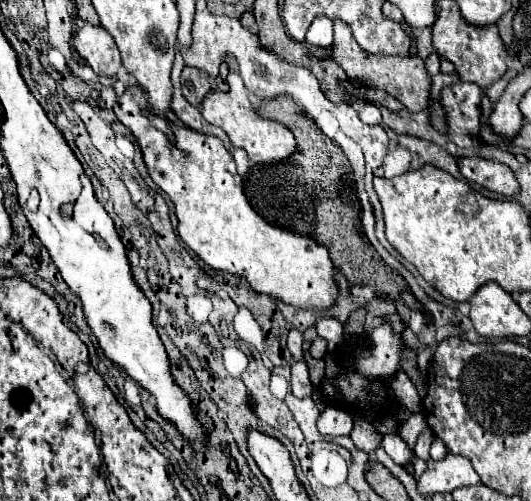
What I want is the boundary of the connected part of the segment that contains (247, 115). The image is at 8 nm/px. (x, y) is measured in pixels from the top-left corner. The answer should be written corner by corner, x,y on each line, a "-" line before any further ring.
230,82
230,92
220,92
220,90
210,90
206,94
206,98
202,100
202,116
214,124
214,126
220,126
232,146
236,148
244,148
248,152
248,158
252,162
276,162
276,160
282,160
286,156
292,154
294,146
296,146
296,140
292,136
292,132
280,124
280,122
274,122
274,120
268,120
268,118
262,118
250,104
248,100
248,92
246,92
246,86
242,82

